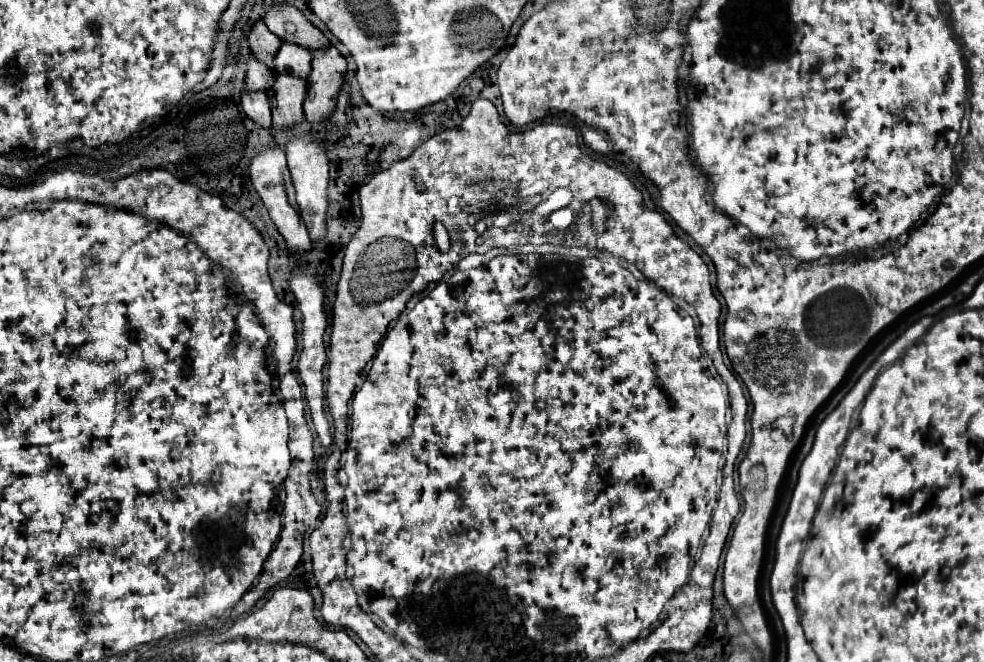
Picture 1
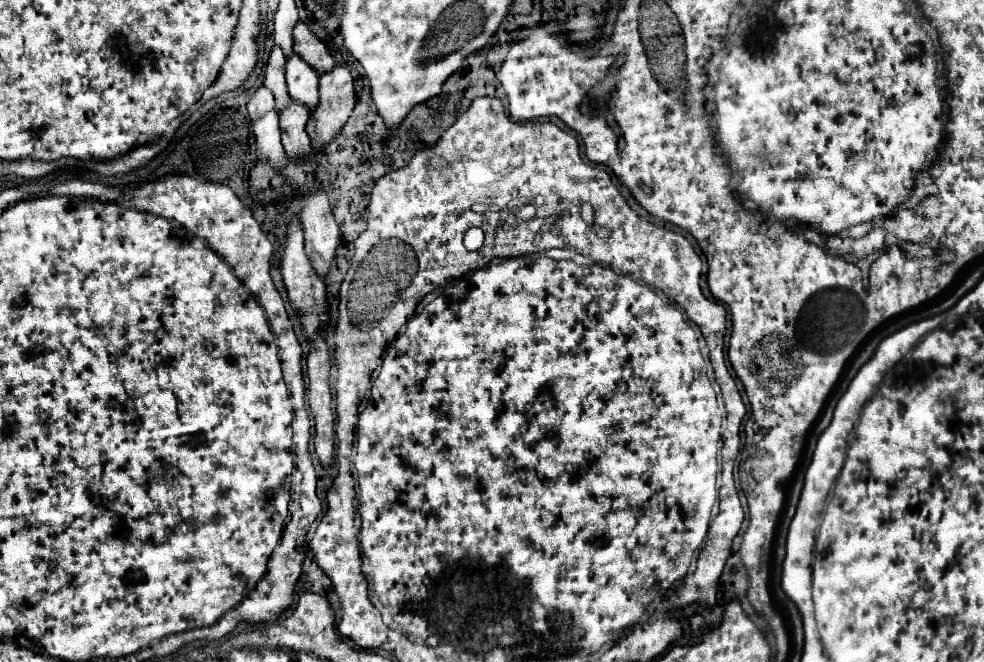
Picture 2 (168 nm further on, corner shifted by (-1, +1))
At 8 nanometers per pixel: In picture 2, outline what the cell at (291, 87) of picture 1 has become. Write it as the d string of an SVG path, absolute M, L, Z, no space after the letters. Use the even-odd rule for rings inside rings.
M291 103L287 109L279 113L279 119L281 119L281 137L287 157L291 161L301 161L307 155L311 155L311 143L305 133L309 109L305 105Z

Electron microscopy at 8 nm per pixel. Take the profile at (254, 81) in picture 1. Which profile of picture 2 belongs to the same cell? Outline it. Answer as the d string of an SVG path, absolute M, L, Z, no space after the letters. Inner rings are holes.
M261 85L261 87L255 91L255 95L251 95L251 99L249 99L249 103L247 103L249 117L251 117L253 121L261 119L265 113L269 113L269 111L273 109L273 105L275 105L275 103L273 103L271 91Z

